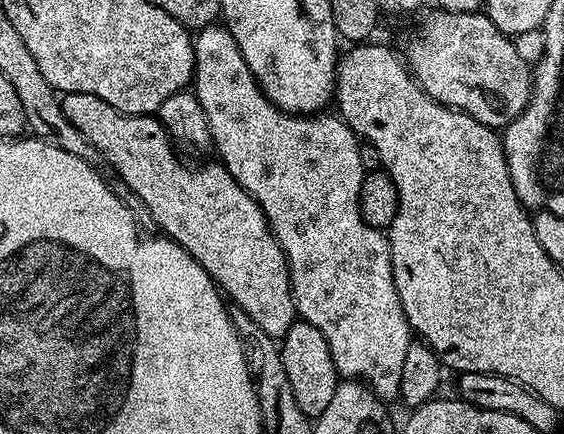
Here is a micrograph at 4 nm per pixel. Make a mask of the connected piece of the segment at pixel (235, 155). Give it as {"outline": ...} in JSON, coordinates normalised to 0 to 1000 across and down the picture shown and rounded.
{"outline":[[[374,58],[356,65],[342,83],[344,92],[344,180],[340,207],[355,242],[362,242],[362,260],[369,260],[369,297],[376,297],[378,346],[387,348],[385,364],[395,385],[411,399],[411,408],[436,442],[454,461],[468,500],[479,512],[482,537],[507,585],[507,604],[514,608],[514,664],[521,677],[521,714],[532,728],[534,742],[560,749],[567,767],[574,767],[574,786],[582,786],[582,804],[589,804],[589,832],[596,841],[601,866],[613,878],[640,878],[679,924],[706,919],[709,859],[716,850],[716,813],[723,813],[723,795],[730,786],[727,744],[720,737],[716,712],[709,703],[709,684],[702,675],[699,631],[695,629],[695,592],[691,590],[691,553],[679,535],[668,532],[660,518],[638,500],[638,426],[645,401],[638,376],[638,320],[606,272],[592,260],[566,260],[560,265],[512,265],[457,203],[457,191],[447,177],[447,159],[440,159],[440,141],[426,122],[411,76],[394,58]]]}

